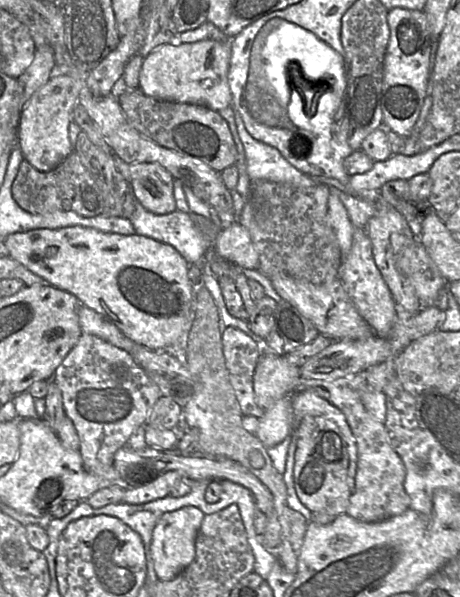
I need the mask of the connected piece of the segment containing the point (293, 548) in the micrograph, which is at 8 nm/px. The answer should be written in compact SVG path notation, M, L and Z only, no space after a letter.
M287 504L283 507L278 520L281 525L281 543L277 548L267 550L276 557L287 572L296 575L309 522Z

